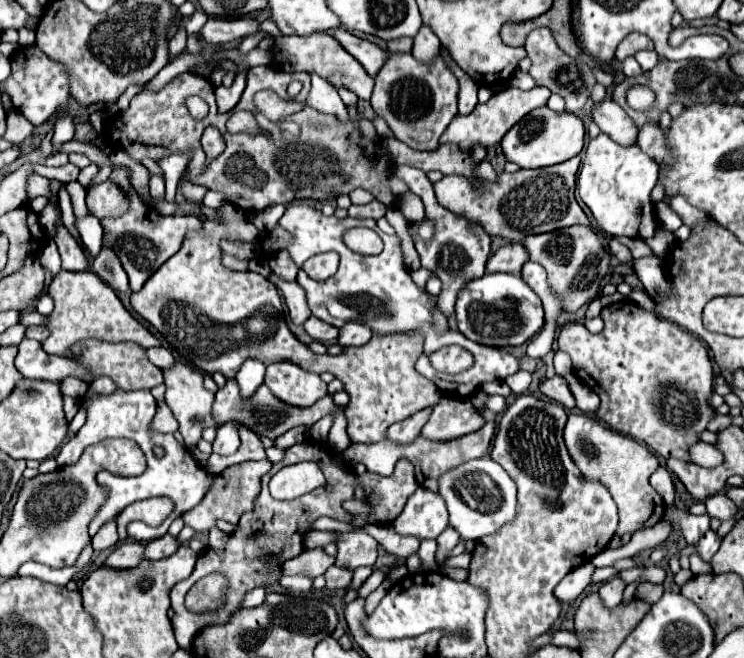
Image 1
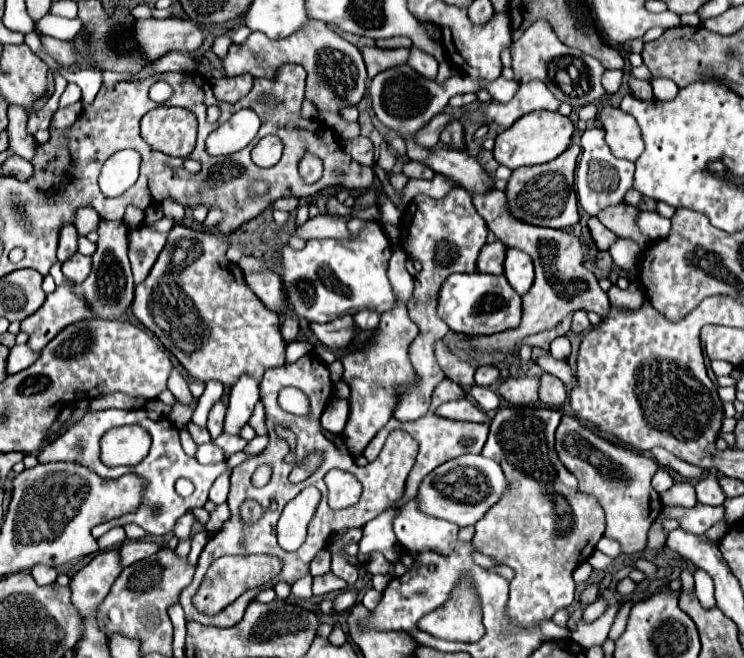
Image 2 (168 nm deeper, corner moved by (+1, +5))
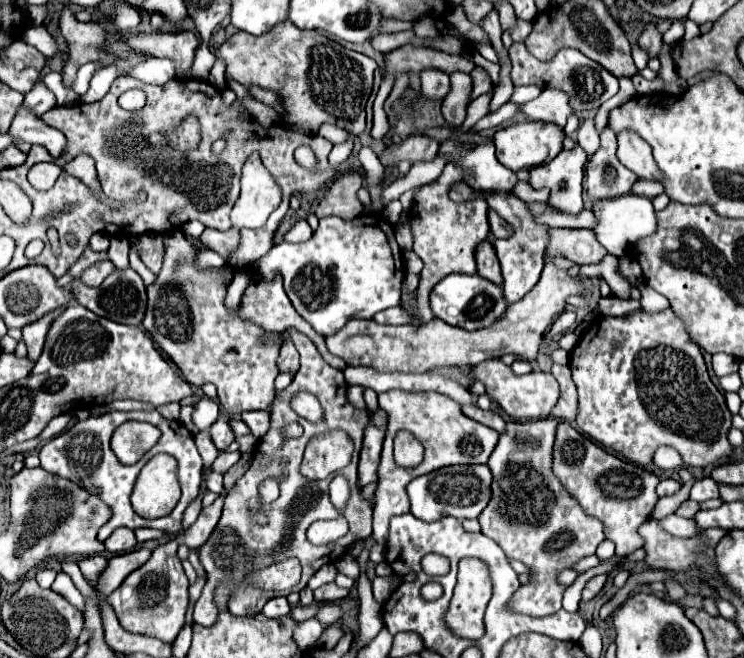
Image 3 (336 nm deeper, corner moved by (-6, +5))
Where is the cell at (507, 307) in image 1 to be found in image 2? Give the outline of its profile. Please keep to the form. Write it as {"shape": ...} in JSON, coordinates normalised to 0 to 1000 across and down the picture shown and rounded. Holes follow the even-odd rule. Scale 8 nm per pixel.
{"shape":[[[606,416],[590,441],[590,483],[601,489],[609,505],[628,511],[657,511],[698,495],[700,486],[700,450],[684,435],[679,419],[660,416]]]}

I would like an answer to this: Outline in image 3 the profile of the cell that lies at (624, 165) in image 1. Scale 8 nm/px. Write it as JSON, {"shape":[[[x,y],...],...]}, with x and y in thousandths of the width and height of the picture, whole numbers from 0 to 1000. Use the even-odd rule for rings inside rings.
{"shape":[[[812,195],[806,204],[806,225],[788,249],[790,298],[798,307],[812,301],[831,301],[844,295],[855,274],[858,267],[828,240],[828,204],[823,195]]]}

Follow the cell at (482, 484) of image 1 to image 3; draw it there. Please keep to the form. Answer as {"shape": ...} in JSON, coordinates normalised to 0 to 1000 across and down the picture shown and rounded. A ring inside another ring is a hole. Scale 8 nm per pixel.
{"shape":[[[653,705],[599,708],[565,726],[556,726],[548,736],[546,745],[551,754],[551,778],[570,793],[583,793],[597,784],[610,784],[616,790],[642,787],[661,757],[659,739],[661,739],[661,717]]]}

